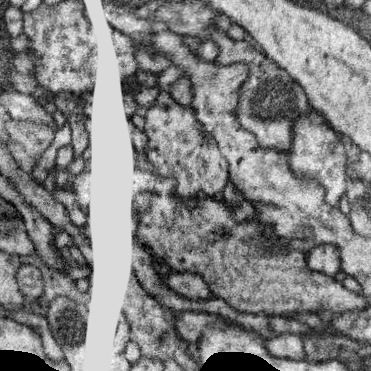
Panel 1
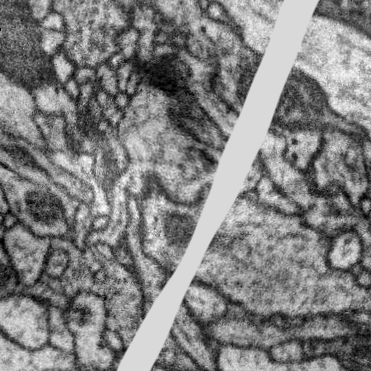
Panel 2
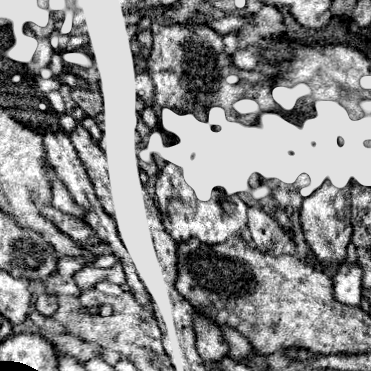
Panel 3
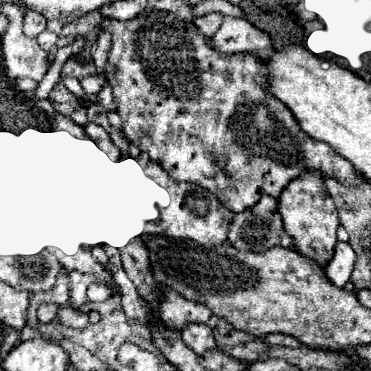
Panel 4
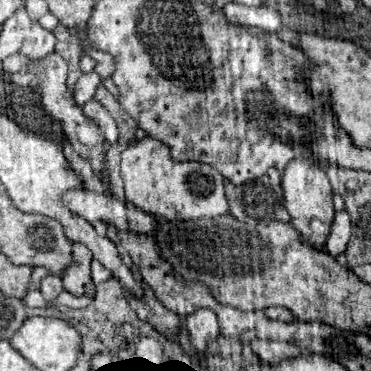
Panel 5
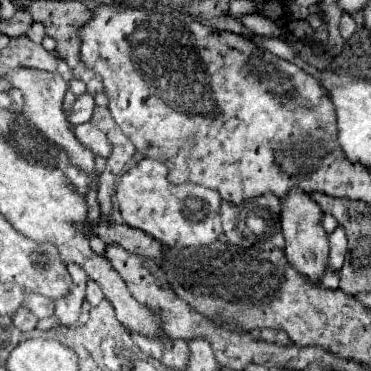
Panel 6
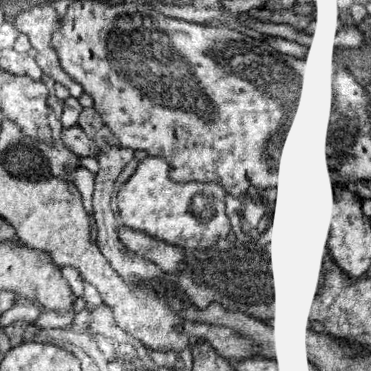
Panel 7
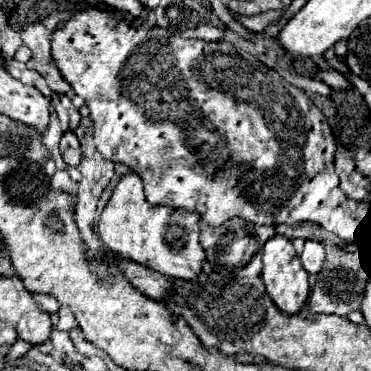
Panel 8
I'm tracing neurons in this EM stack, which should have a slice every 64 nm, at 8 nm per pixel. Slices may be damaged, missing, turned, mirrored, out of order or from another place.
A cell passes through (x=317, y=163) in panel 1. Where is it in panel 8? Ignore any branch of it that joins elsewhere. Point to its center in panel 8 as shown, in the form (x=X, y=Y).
(x=286, y=280)

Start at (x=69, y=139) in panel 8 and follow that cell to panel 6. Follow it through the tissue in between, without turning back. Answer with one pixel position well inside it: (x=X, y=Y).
(x=101, y=147)

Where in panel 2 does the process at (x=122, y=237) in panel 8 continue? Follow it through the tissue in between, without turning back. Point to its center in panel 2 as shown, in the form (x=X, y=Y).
(x=155, y=142)

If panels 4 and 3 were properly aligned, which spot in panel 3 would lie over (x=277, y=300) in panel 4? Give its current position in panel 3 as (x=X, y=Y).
(x=297, y=312)

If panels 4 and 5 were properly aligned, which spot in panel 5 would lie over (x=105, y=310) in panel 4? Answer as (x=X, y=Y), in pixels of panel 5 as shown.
(x=106, y=291)

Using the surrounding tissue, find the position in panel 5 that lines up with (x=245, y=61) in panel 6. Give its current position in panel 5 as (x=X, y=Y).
(x=248, y=38)

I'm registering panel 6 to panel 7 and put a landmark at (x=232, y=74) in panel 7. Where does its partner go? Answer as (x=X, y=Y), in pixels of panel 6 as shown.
(x=243, y=79)

